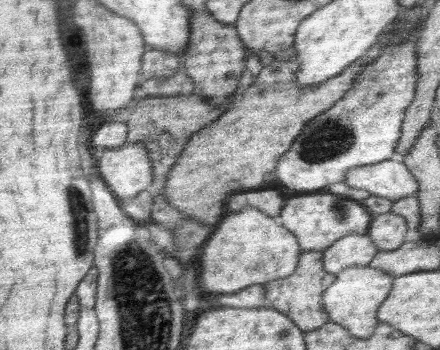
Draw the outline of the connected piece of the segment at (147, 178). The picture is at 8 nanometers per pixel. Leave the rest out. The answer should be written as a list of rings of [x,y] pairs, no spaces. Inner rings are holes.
[[[125,143],[114,149],[104,149],[97,153],[97,172],[113,191],[115,198],[135,198],[139,192],[145,190],[154,180],[154,167],[150,154],[141,143]]]

